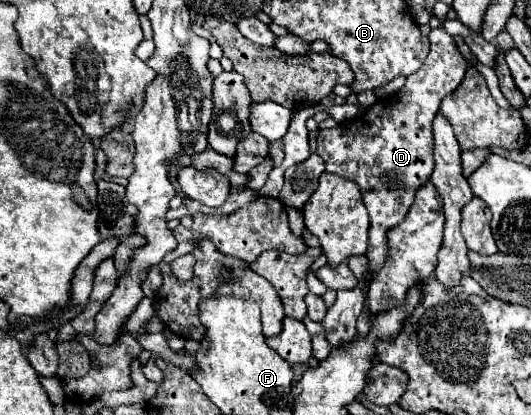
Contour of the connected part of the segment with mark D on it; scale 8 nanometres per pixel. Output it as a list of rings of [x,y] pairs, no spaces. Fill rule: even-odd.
[[[444,27],[432,29],[430,35],[430,53],[422,65],[406,79],[406,85],[390,95],[388,99],[378,101],[366,113],[338,123],[334,129],[320,129],[316,153],[326,163],[326,173],[334,173],[358,183],[364,205],[370,215],[370,271],[378,271],[386,261],[386,233],[390,227],[404,221],[418,187],[422,187],[434,169],[432,159],[432,121],[440,109],[440,101],[454,93],[462,83],[466,73],[466,59],[460,55],[456,41],[450,41],[450,35]]]

